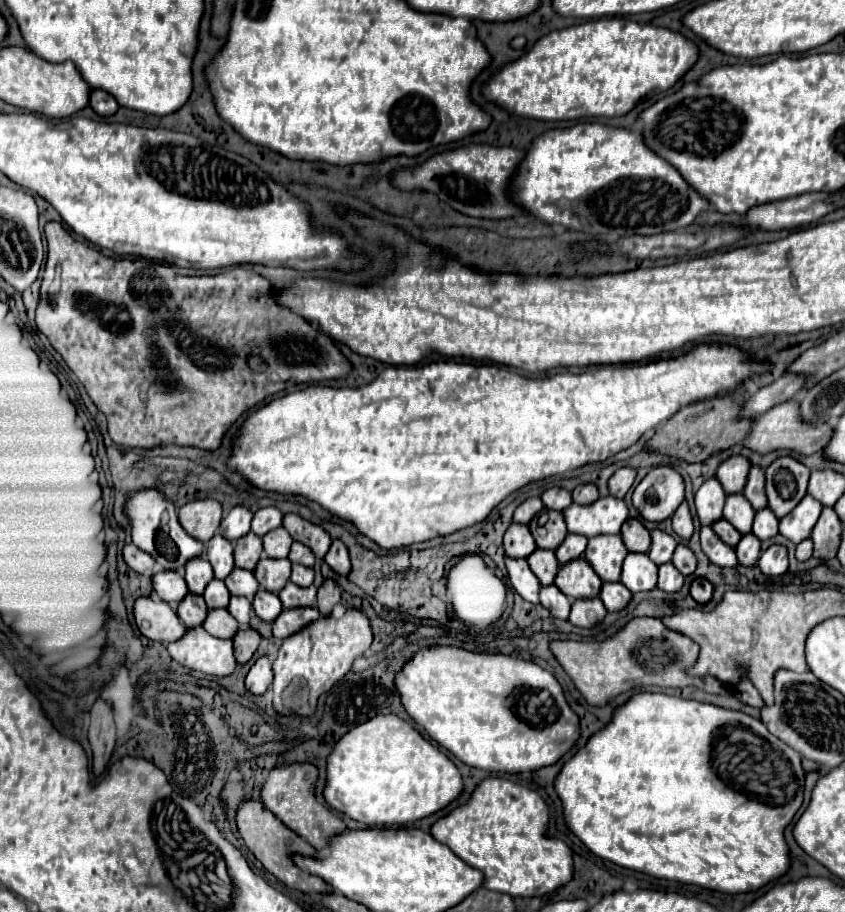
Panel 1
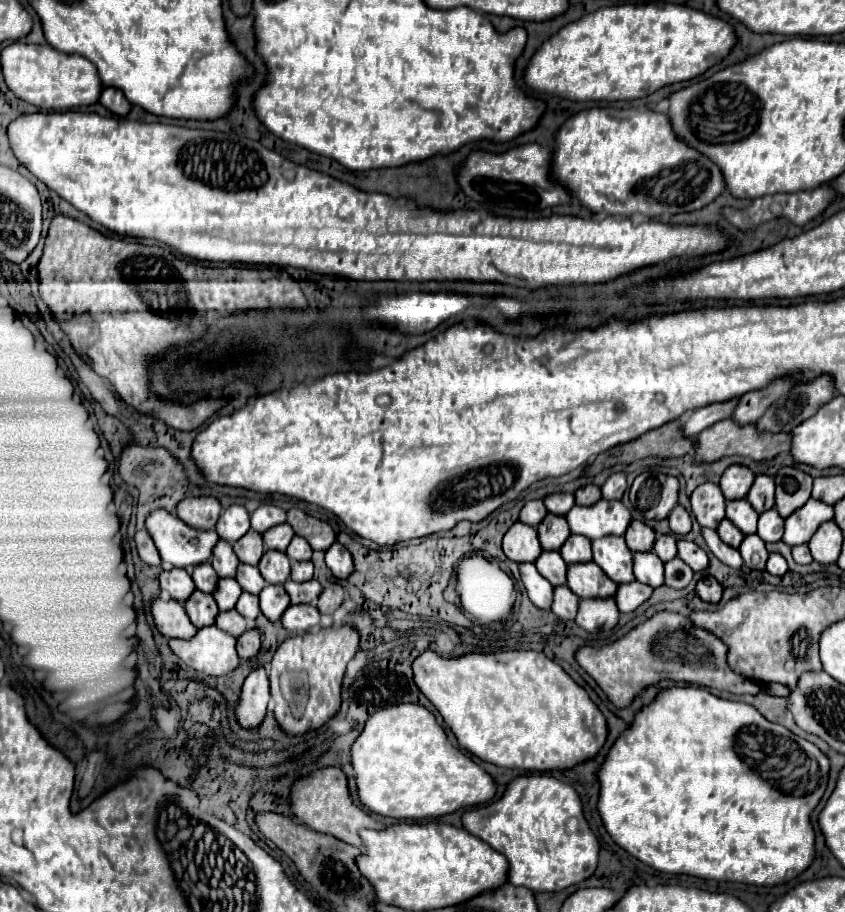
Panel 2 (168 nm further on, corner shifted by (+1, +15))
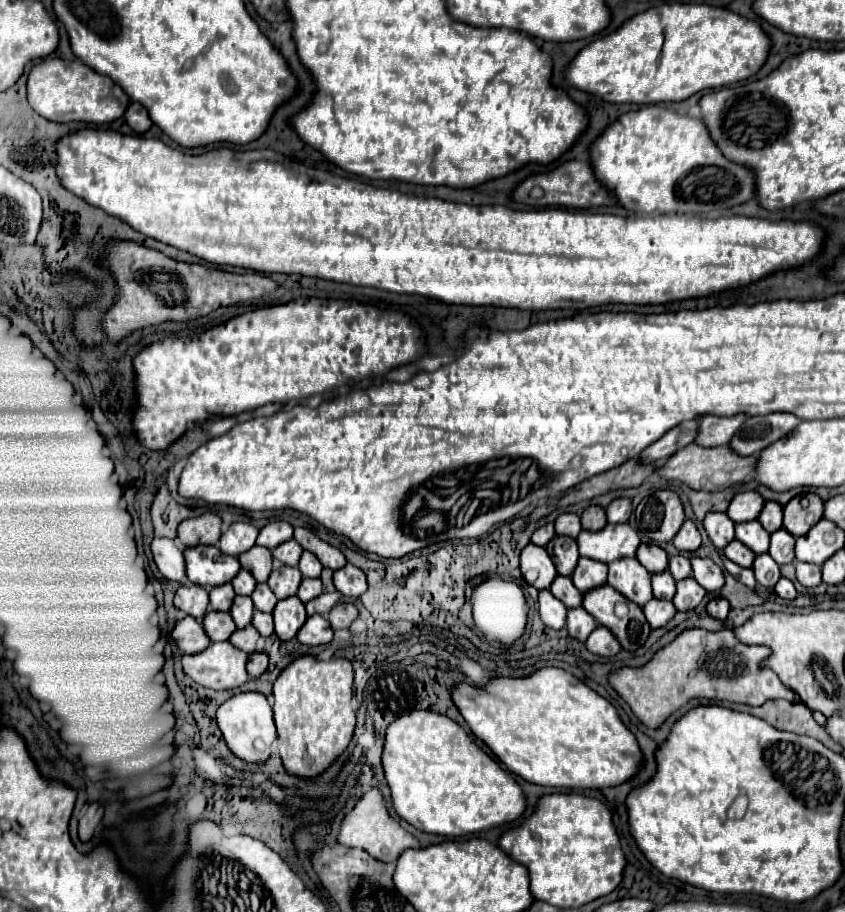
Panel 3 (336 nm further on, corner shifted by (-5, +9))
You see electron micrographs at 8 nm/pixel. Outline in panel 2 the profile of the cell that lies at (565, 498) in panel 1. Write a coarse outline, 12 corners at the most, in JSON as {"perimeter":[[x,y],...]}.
{"perimeter":[[556,492],[544,498],[548,512],[566,514],[574,506],[574,494]]}

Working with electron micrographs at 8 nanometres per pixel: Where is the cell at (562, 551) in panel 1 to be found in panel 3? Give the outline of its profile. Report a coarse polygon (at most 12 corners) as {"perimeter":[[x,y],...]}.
{"perimeter":[[580,558],[572,582],[582,594],[604,586],[608,566]]}

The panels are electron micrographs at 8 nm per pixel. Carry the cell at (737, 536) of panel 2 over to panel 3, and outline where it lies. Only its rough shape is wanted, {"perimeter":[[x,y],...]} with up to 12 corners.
{"perimeter":[[738,540],[726,546],[724,556],[730,562],[752,568],[754,554]]}

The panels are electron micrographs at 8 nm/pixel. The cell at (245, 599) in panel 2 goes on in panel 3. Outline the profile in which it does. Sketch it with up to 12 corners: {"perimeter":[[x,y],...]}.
{"perimeter":[[254,612],[254,628],[260,636],[274,634],[272,614]]}

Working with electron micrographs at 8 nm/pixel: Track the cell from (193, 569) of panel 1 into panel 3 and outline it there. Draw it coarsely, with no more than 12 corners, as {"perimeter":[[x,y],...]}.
{"perimeter":[[230,582],[210,590],[210,608],[230,612],[236,594]]}

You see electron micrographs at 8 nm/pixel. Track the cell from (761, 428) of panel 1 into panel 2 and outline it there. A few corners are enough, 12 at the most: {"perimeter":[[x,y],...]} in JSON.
{"perimeter":[[728,418],[696,436],[696,460],[788,452],[792,434]]}

